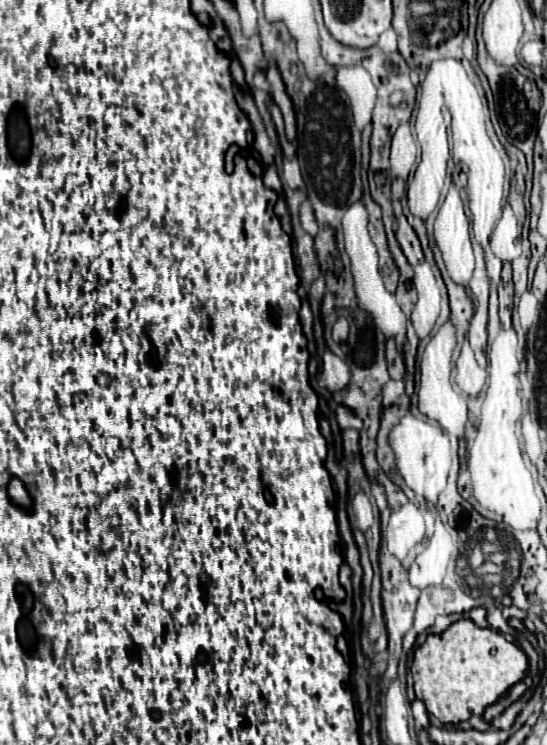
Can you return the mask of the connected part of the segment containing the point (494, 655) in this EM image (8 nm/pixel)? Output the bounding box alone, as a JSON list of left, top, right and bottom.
[410,618,528,724]

